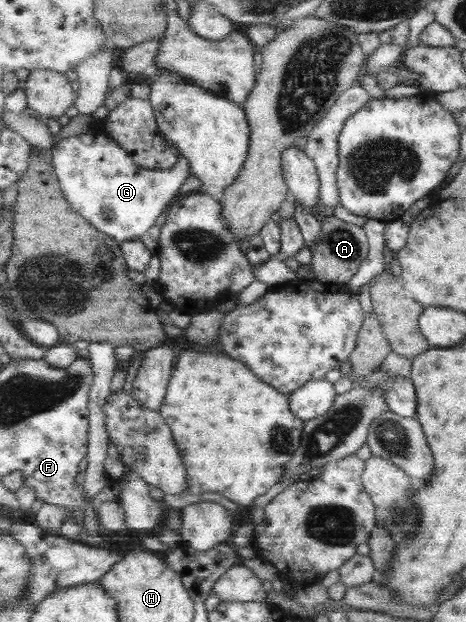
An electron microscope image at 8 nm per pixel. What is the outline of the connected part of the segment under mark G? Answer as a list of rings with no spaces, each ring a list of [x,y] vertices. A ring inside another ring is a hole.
[[[104,119],[79,136],[57,140],[53,146],[54,167],[62,184],[62,191],[74,212],[81,212],[91,225],[119,243],[141,238],[148,233],[157,218],[170,209],[181,195],[179,190],[192,175],[191,165],[170,140],[165,142],[177,154],[178,163],[167,171],[151,171],[138,163],[103,130]]]

